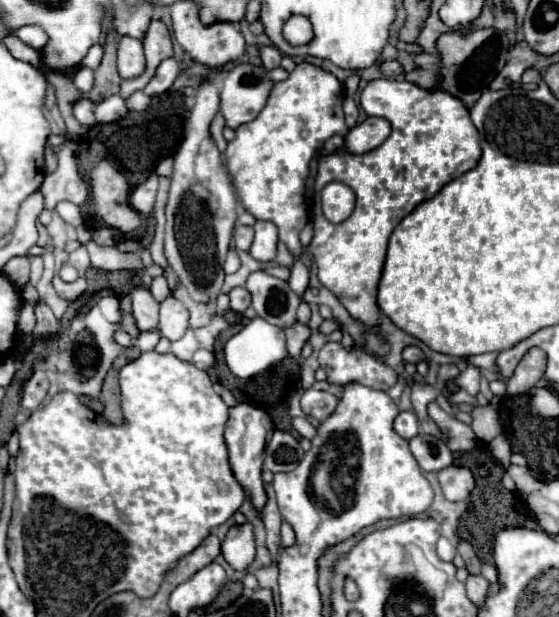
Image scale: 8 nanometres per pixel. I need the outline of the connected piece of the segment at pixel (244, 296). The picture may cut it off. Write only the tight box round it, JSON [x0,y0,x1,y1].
[229,288,251,314]

